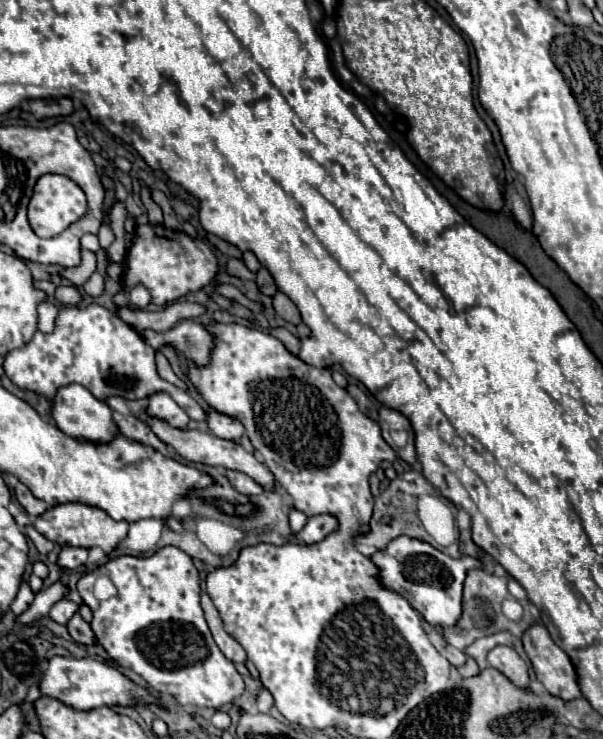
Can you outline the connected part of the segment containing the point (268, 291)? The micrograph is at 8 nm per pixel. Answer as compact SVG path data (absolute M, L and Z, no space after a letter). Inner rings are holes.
M261 267L257 271L257 285L259 285L259 289L261 289L263 295L275 295L277 293L275 279L273 279L273 275L265 267Z

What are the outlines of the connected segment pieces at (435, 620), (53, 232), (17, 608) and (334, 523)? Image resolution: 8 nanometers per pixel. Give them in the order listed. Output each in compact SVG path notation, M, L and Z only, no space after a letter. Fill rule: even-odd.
M399 535L395 537L385 549L379 549L375 555L371 555L371 561L377 565L379 573L377 573L377 579L383 587L391 589L391 591L397 591L399 595L403 595L423 617L429 625L433 627L455 627L461 619L461 589L463 589L463 579L465 579L465 573L471 569L480 567L481 562L475 558L465 558L470 556L461 556L458 559L451 559L449 555L441 553L439 549L431 547L429 543L425 541L419 541L419 539L409 539L407 535Z
M47 173L39 177L29 201L29 211L27 211L29 225L37 237L57 237L69 225L79 221L85 213L87 213L87 195L73 179L69 179L67 175L55 175L55 173Z
M23 583L21 589L19 589L19 593L17 593L17 597L15 597L15 601L11 603L11 611L13 611L15 615L23 613L23 611L33 603L33 599L35 599L35 593L31 591L31 587L29 587L27 583Z
M315 515L307 521L307 525L303 527L303 531L297 535L297 539L301 543L319 543L323 541L327 535L331 535L333 531L339 529L339 521L335 515Z

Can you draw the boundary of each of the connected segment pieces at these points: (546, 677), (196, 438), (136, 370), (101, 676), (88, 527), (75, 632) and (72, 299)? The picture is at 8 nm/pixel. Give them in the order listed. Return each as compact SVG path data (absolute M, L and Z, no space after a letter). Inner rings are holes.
M533 623L523 633L523 647L543 687L565 701L581 697L575 667L567 653L555 645L543 623Z
M147 415L147 427L167 445L171 445L181 457L185 457L187 461L193 461L193 463L203 463L203 465L221 465L225 469L237 469L237 471L243 471L247 475L251 475L259 485L263 485L265 489L273 489L275 487L275 481L273 481L273 475L271 471L259 463L255 459L255 455L243 451L241 445L233 443L233 441L227 441L227 439L219 439L211 433L205 433L205 431L199 431L199 429L175 429L171 427L167 421L163 419L157 419L157 417L149 417Z
M101 305L61 307L55 331L49 335L37 331L25 347L5 355L3 367L17 387L41 393L47 399L53 399L59 387L71 383L87 387L97 399L111 395L141 399L149 397L155 391L167 391L191 419L207 419L207 413L191 395L159 377L155 365L155 349L147 345L131 325Z
M53 657L49 659L49 667L43 673L39 683L39 691L45 697L53 697L75 711L91 711L101 705L135 705L139 701L153 703L157 701L145 689L131 683L117 669L99 663L95 659L75 659L75 657Z
M63 503L63 505L55 505L55 507L47 509L43 515L39 515L35 519L35 529L41 535L45 535L47 539L51 539L53 543L71 545L71 547L85 547L85 549L101 547L103 553L109 555L127 537L129 523L115 521L105 511L101 511L97 507L89 507L89 505L81 505L81 503Z
M75 613L75 615L71 617L71 621L67 623L67 627L69 627L71 637L73 637L77 643L81 643L81 645L95 645L95 643L97 643L95 633L91 631L91 625L85 623L79 613Z
M59 285L57 291L55 291L55 297L63 305L79 305L83 301L83 297L81 297L81 293L79 293L79 289L75 285L69 285L69 287Z

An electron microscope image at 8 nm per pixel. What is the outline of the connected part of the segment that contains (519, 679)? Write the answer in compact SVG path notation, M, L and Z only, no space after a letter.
M497 645L495 649L489 651L487 661L489 661L491 667L495 667L503 675L507 675L517 687L529 687L529 675L527 675L525 661L517 655L515 649Z

